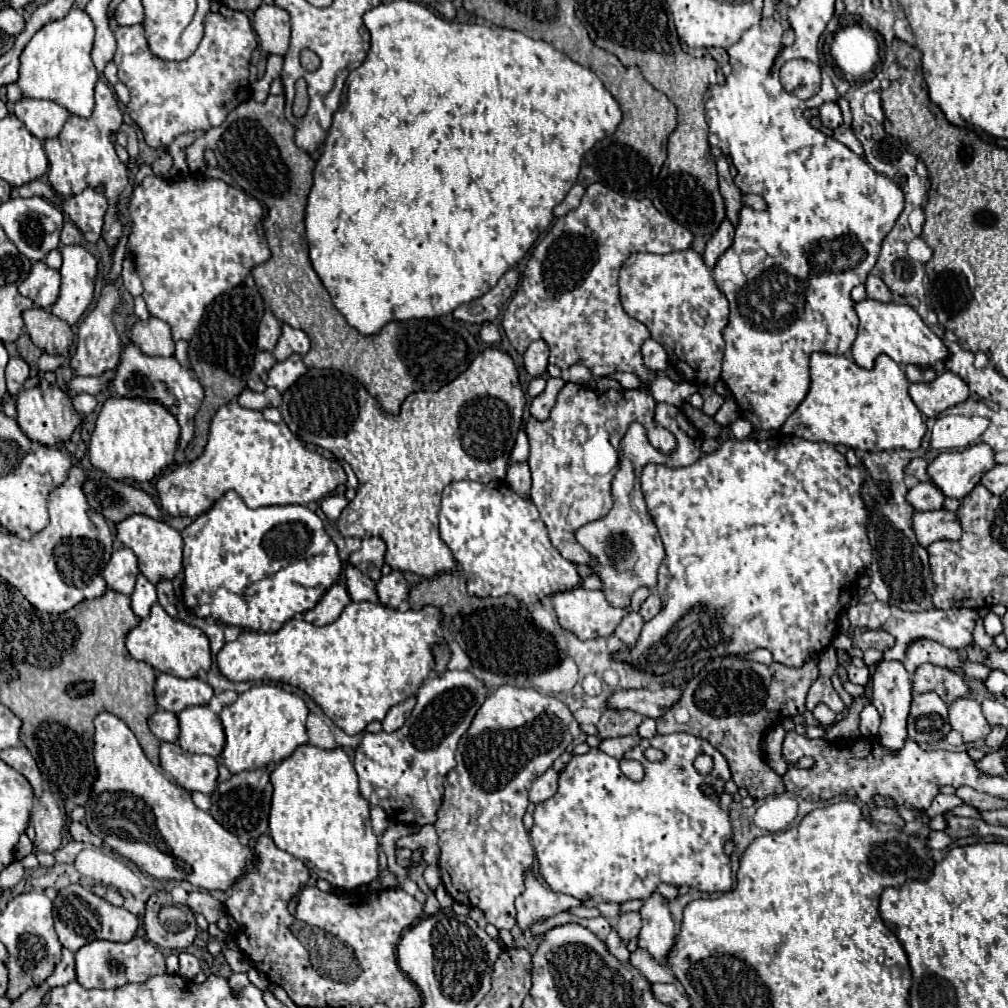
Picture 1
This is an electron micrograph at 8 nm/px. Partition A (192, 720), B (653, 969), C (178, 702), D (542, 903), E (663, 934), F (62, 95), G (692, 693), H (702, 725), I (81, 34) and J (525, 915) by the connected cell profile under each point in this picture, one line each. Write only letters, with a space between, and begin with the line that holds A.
A
B
C
D J
E
F I
G H

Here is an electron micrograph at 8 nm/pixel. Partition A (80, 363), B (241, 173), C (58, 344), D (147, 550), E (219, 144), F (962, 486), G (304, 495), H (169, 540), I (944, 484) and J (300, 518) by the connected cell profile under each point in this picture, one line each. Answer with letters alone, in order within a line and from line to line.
A
B E
C
D H
F I
G
J

